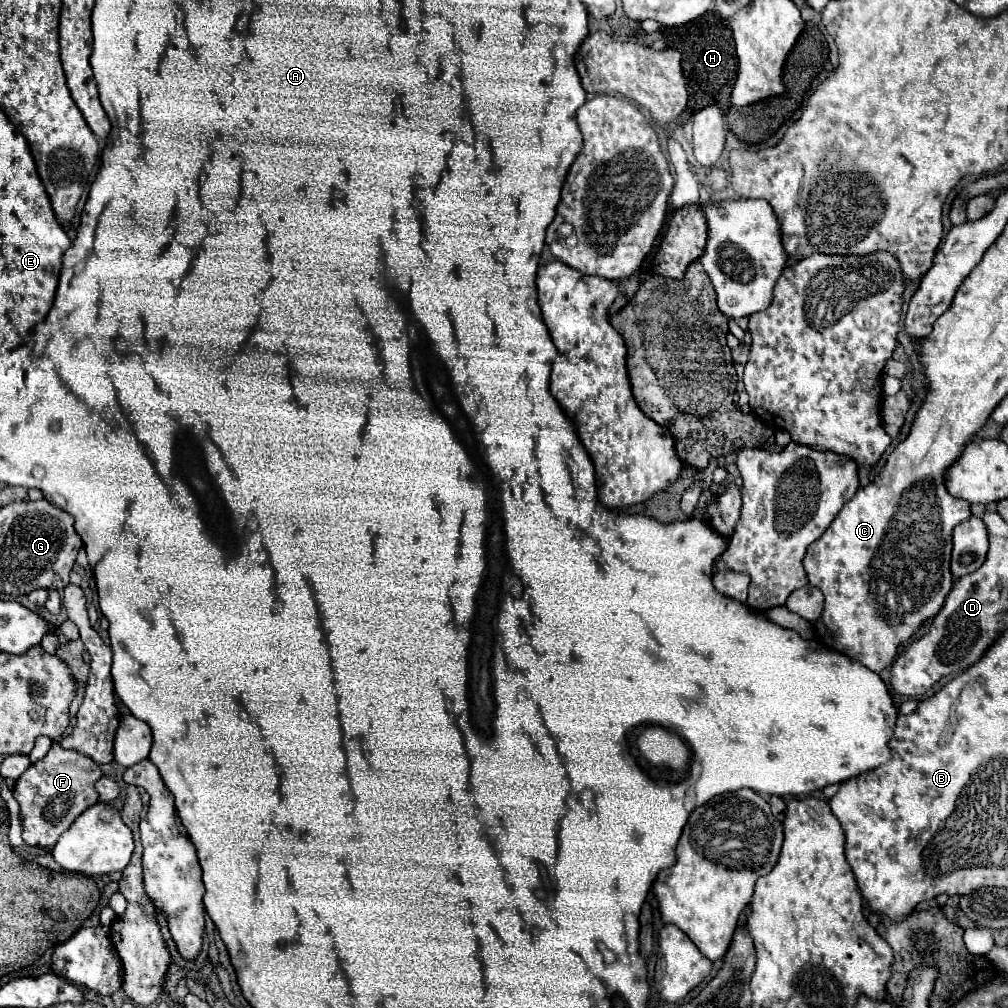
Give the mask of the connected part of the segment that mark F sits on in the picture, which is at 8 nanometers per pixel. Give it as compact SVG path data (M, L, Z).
M53 741L51 751L41 761L33 763L13 787L13 795L21 805L23 841L31 847L53 847L57 837L75 821L75 817L99 801L95 781L101 775L99 765L91 759L61 749L61 745Z

